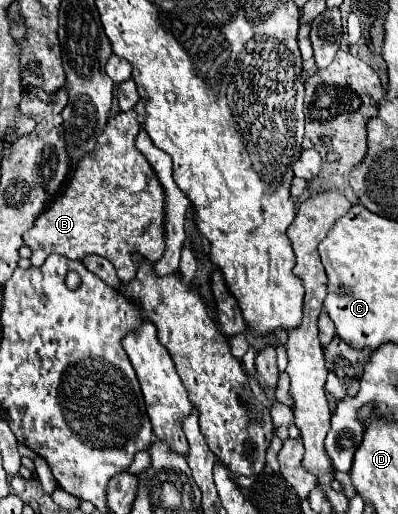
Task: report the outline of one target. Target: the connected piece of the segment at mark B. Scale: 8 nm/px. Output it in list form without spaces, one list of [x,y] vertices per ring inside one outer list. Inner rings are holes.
[[[134,109],[108,119],[96,149],[80,161],[64,191],[36,219],[36,225],[24,233],[24,243],[32,249],[32,265],[40,265],[50,253],[66,255],[68,259],[96,253],[112,261],[122,283],[130,283],[136,275],[136,263],[130,253],[140,251],[152,263],[164,255],[166,197],[152,165],[136,149],[140,129]],[[156,221],[160,221],[160,227],[154,227]]]

